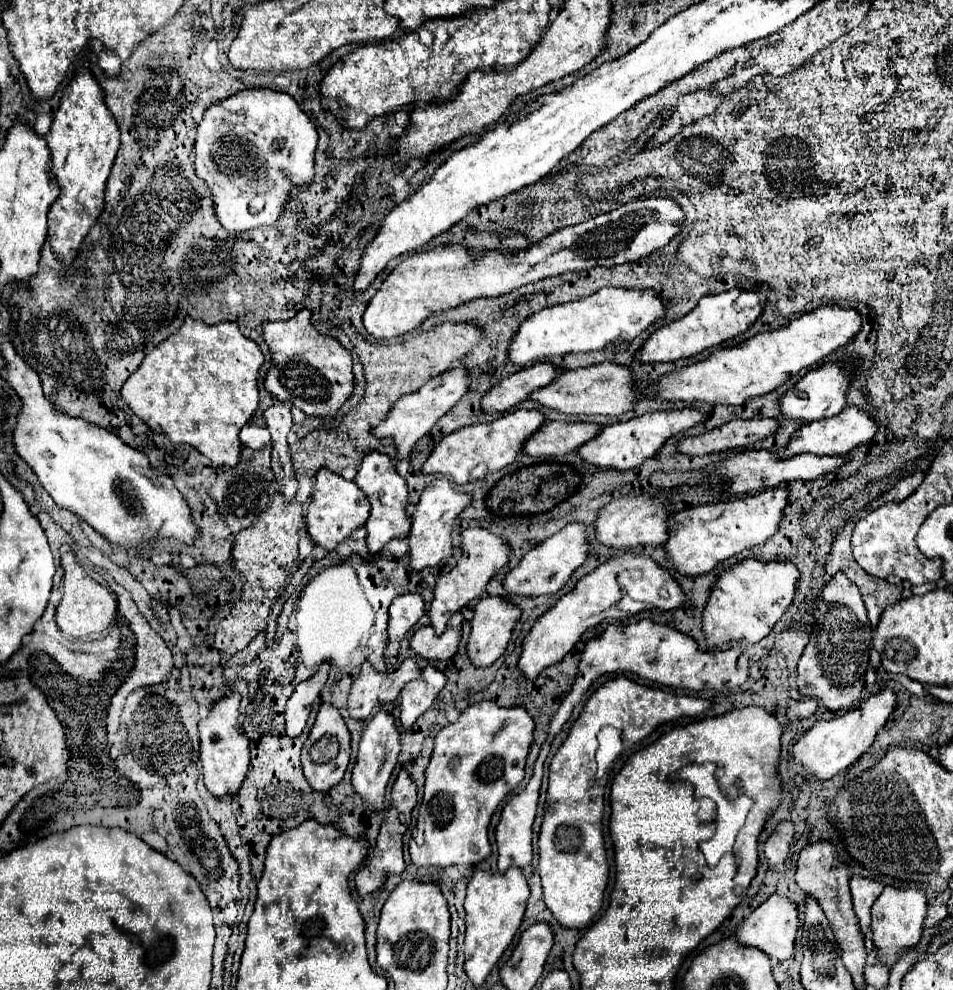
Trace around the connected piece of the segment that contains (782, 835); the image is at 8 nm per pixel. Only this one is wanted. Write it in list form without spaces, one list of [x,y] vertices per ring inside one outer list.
[[[779,823],[775,833],[765,841],[763,845],[763,851],[765,851],[765,857],[771,865],[779,865],[779,863],[785,863],[787,855],[789,855],[789,845],[793,843],[793,823]]]

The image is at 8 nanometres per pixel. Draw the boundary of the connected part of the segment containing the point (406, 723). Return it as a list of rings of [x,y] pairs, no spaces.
[[[427,665],[423,669],[421,679],[409,681],[401,691],[401,725],[403,729],[411,729],[411,725],[433,705],[439,691],[445,687],[447,677],[445,671],[435,665]]]

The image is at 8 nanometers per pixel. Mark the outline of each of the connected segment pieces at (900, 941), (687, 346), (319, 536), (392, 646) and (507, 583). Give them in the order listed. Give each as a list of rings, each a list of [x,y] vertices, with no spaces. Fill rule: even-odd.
[[[885,887],[879,899],[873,903],[871,909],[871,931],[873,931],[873,945],[877,947],[877,961],[889,969],[897,963],[897,957],[903,949],[913,947],[919,943],[923,935],[923,917],[927,913],[927,899],[919,889],[895,889]]]
[[[729,289],[725,293],[719,295],[707,295],[699,301],[699,305],[685,315],[683,319],[677,319],[661,329],[657,329],[649,341],[641,347],[641,351],[637,353],[637,359],[641,359],[643,363],[659,363],[659,361],[677,361],[677,359],[685,359],[685,357],[693,357],[703,353],[705,349],[711,347],[719,347],[721,343],[725,343],[727,339],[737,337],[739,333],[747,331],[763,313],[765,303],[757,305],[757,307],[747,307],[747,309],[735,309],[735,301],[737,297],[743,293],[745,289]]]
[[[321,469],[317,473],[315,491],[313,491],[309,513],[307,513],[307,533],[319,547],[333,551],[355,529],[365,525],[365,521],[369,517],[369,509],[371,509],[371,505],[365,497],[365,493],[353,481],[345,481],[343,477],[335,475],[333,471]]]
[[[407,593],[393,599],[389,607],[389,641],[385,657],[395,657],[401,641],[409,633],[409,629],[421,619],[425,613],[425,601],[419,593]]]
[[[569,523],[559,533],[545,539],[537,547],[533,547],[521,559],[521,563],[505,575],[503,587],[513,595],[525,595],[525,597],[557,593],[569,581],[569,577],[575,573],[575,569],[587,561],[587,557],[589,557],[589,537],[587,537],[585,525]]]

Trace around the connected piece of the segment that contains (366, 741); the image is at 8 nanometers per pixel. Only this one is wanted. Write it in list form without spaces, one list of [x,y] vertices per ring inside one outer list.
[[[381,709],[365,727],[363,735],[361,735],[361,743],[359,743],[359,755],[353,767],[353,789],[355,793],[361,795],[361,799],[365,801],[367,807],[373,807],[375,811],[385,809],[385,791],[387,791],[387,783],[389,777],[395,769],[397,763],[397,755],[401,751],[401,743],[399,743],[399,731],[395,725],[395,717]]]

